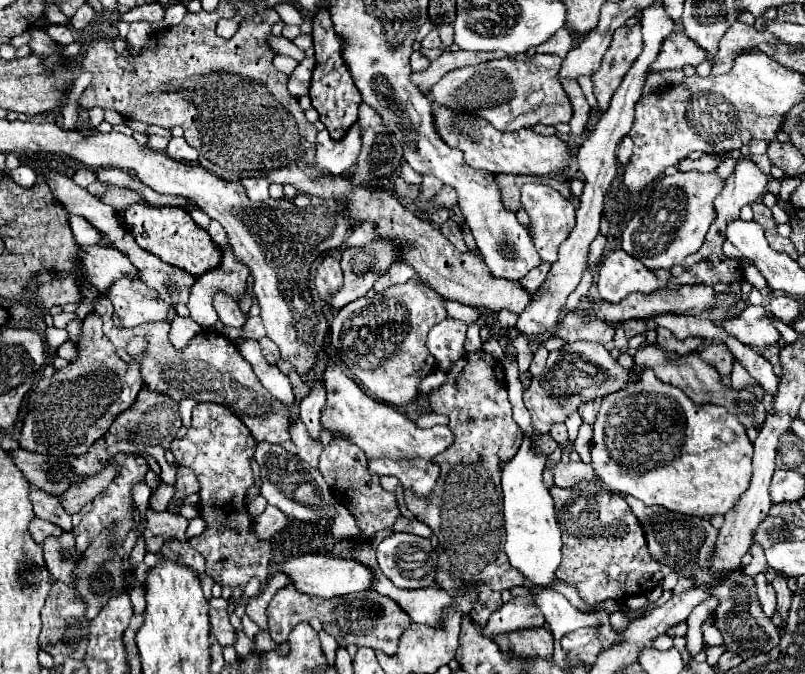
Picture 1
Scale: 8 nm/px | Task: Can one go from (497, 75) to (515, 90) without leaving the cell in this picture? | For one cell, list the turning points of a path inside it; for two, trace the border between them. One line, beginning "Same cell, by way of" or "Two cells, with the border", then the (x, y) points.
Same cell, by way of (504, 87)

